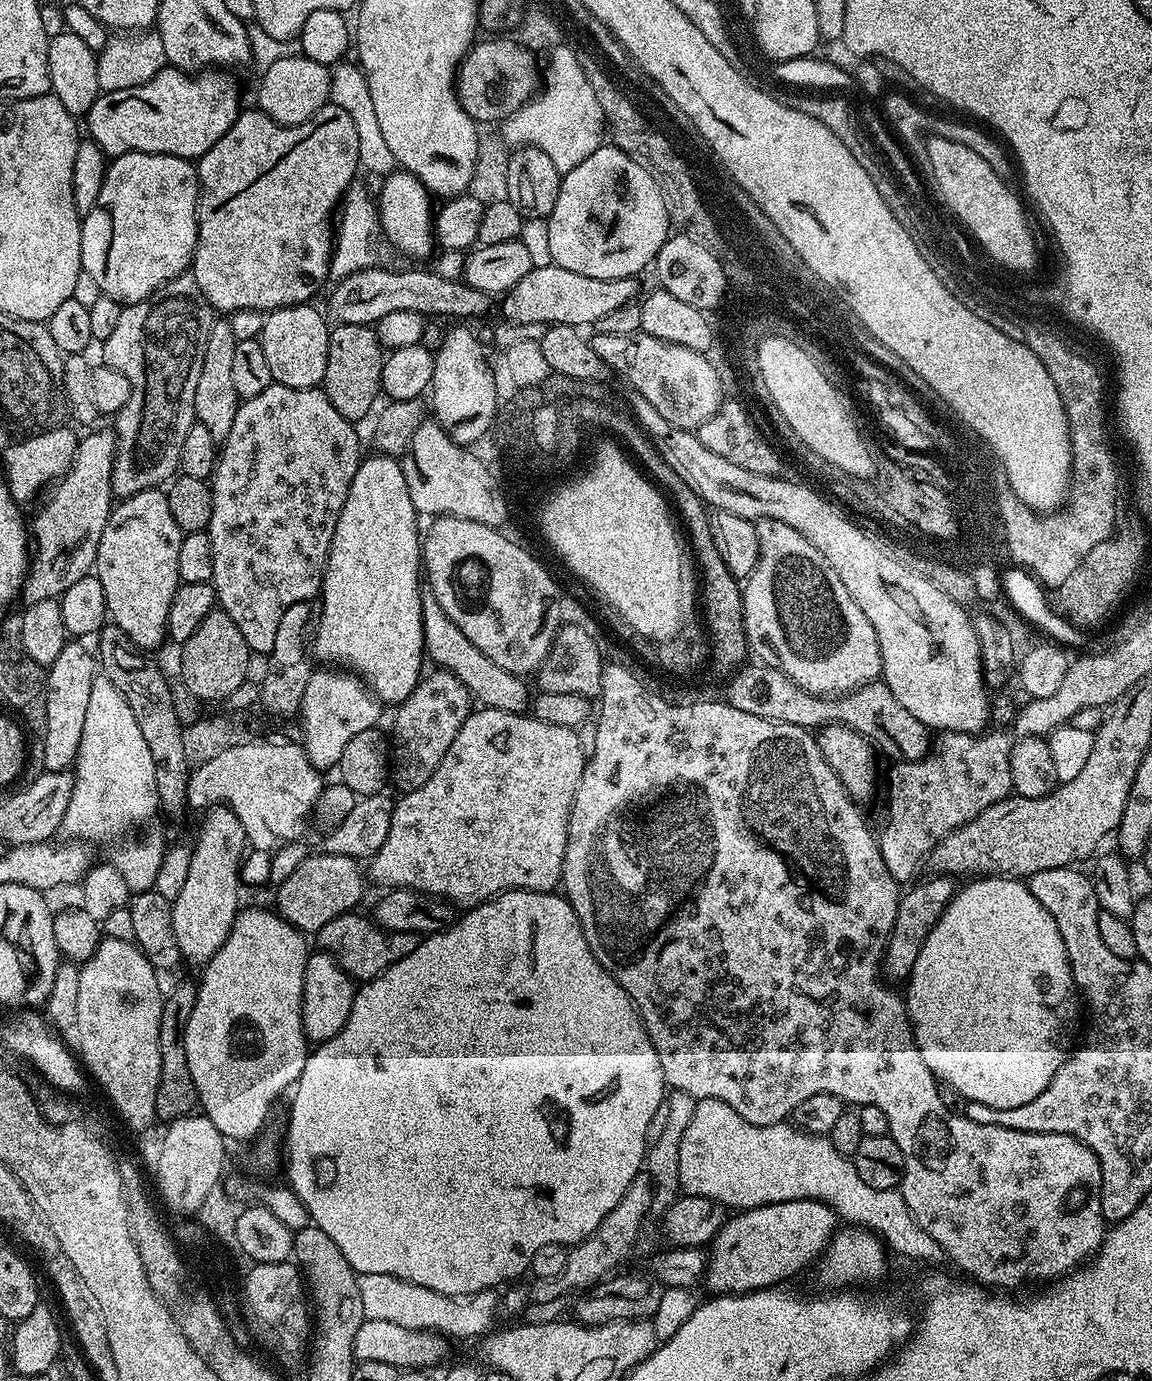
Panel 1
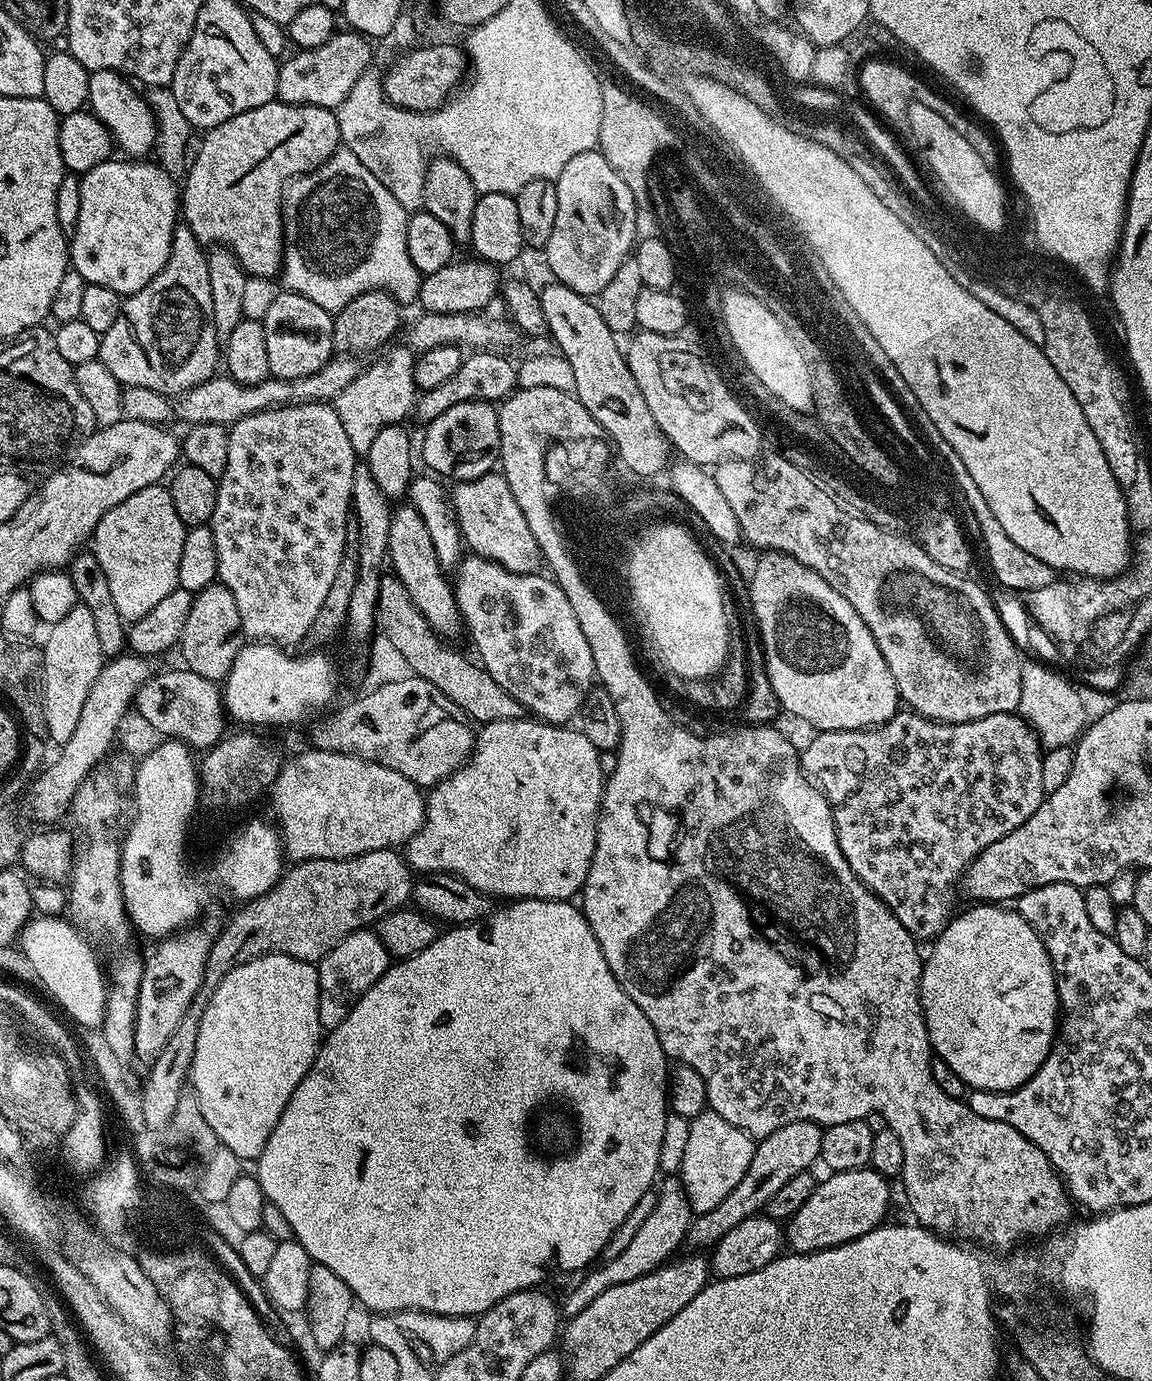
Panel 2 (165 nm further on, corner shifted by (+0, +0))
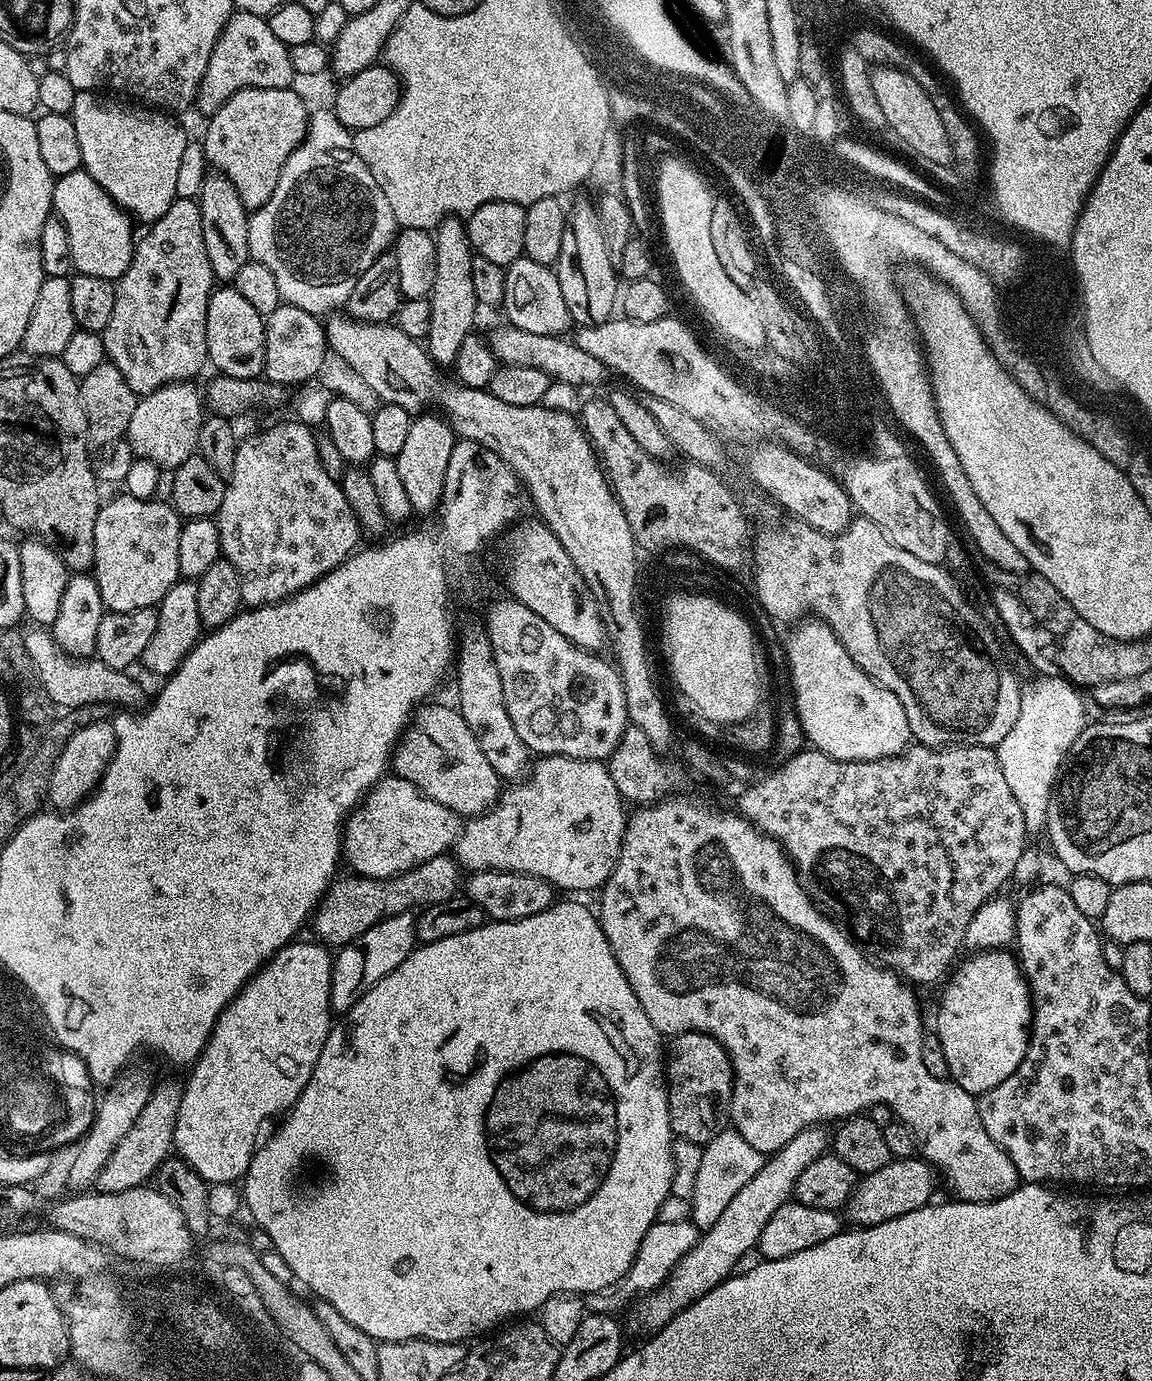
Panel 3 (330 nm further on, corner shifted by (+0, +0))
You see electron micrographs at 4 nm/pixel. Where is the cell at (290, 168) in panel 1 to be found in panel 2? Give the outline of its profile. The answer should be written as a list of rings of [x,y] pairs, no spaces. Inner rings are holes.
[[[277,98],[266,106],[254,106],[254,110],[234,114],[234,118],[207,129],[203,136],[204,141],[196,157],[195,152],[191,157],[182,180],[183,223],[199,244],[227,250],[249,276],[275,277],[284,262],[284,193],[297,176],[314,171],[341,147],[335,111],[309,104],[283,104]]]

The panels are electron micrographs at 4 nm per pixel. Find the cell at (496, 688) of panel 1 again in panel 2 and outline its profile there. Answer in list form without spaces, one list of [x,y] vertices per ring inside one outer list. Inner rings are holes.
[[[400,502],[391,509],[390,534],[388,535],[388,560],[391,571],[400,577],[406,586],[414,606],[422,610],[422,618],[430,622],[430,626],[442,638],[461,635],[462,617],[456,606],[456,594],[453,585],[446,577],[446,570],[434,552],[434,541],[426,530],[426,522],[418,514],[418,510],[411,502]]]

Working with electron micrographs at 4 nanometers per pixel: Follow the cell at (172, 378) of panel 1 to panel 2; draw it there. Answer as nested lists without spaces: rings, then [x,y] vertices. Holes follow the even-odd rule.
[[[180,222],[174,230],[172,249],[166,266],[162,266],[160,273],[150,282],[146,282],[142,290],[132,296],[123,297],[114,326],[110,326],[110,330],[101,335],[98,359],[121,382],[146,386],[150,390],[158,390],[164,396],[176,398],[182,392],[189,392],[203,380],[211,380],[217,375],[221,356],[222,348],[214,330],[214,302],[210,302],[208,252],[205,245],[196,241],[188,225]]]

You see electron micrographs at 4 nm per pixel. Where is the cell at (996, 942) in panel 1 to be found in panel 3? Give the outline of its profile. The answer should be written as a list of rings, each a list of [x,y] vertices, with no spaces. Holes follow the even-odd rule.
[[[980,950],[969,960],[962,960],[960,969],[958,964],[951,973],[952,981],[950,976],[943,985],[934,1035],[942,1042],[949,1077],[962,1090],[983,1094],[1006,1082],[1026,1054],[1032,1026],[1032,991],[1011,951]]]

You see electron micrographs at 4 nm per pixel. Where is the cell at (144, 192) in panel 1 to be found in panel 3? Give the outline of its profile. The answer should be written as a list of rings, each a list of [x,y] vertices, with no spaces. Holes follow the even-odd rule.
[[[86,171],[71,172],[55,177],[52,186],[52,210],[66,226],[70,238],[70,254],[73,269],[79,274],[90,274],[94,278],[106,278],[113,282],[120,279],[132,261],[134,235],[132,236],[133,217],[119,208],[90,178]]]

